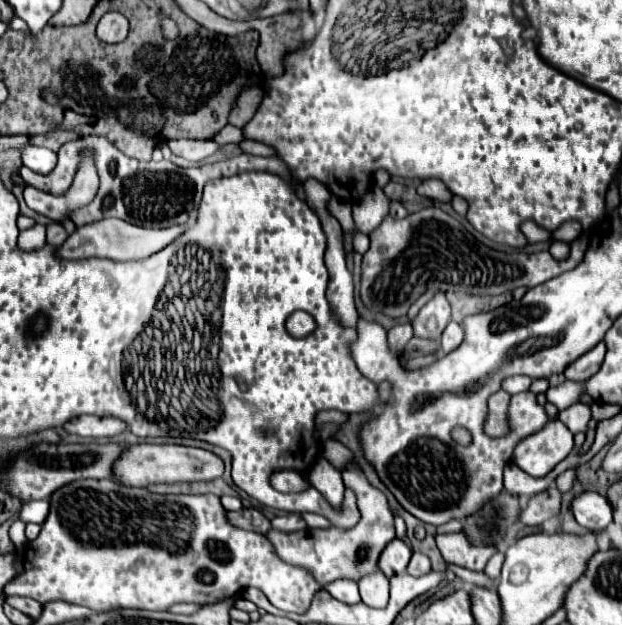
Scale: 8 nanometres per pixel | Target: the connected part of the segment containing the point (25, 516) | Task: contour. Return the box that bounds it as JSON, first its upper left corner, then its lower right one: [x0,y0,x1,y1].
[19,501,49,523]

